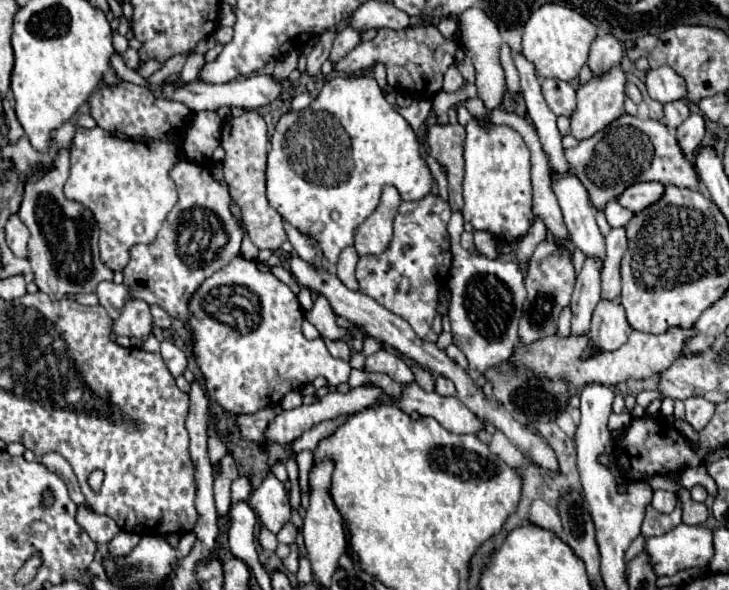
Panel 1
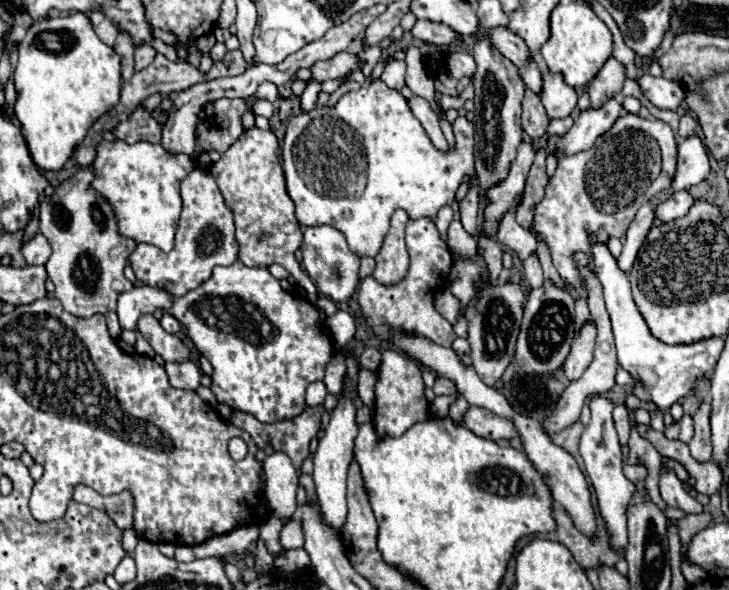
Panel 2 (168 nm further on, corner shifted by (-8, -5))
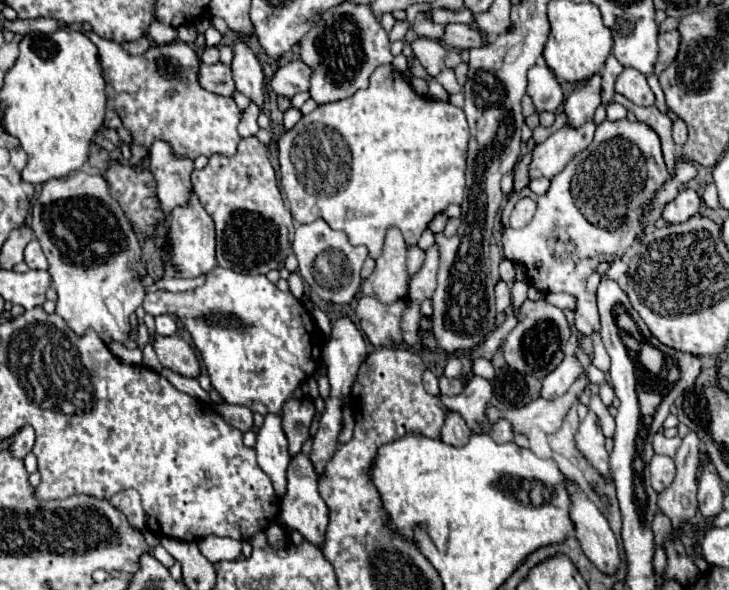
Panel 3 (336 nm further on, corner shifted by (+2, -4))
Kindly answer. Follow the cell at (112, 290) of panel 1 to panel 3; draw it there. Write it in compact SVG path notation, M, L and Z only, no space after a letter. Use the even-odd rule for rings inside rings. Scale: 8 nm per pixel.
M216 266L210 274L206 274L206 282L200 288L178 294L168 290L148 292L142 302L142 308L146 310L146 314L152 316L160 314L178 316L186 326L186 330L190 332L192 342L202 356L202 362L208 370L214 390L228 404L246 406L262 416L266 414L282 416L286 400L290 400L294 396L294 390L316 372L320 362L322 352L320 334L312 314L290 292L280 292L276 284L272 284L264 274L250 276Z

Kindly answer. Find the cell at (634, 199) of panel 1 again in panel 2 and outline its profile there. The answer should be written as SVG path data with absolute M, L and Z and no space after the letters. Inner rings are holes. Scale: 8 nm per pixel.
M680 191L680 193L676 193L676 197L672 197L672 201L664 201L664 205L660 205L660 209L656 209L656 217L664 223L684 217L690 211L694 201L696 199L688 191Z

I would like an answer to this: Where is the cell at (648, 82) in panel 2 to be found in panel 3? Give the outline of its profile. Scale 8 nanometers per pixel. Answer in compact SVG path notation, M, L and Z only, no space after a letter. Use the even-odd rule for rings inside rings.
M624 68L616 80L616 92L632 100L636 106L654 106L654 92L650 90L646 76L634 68Z

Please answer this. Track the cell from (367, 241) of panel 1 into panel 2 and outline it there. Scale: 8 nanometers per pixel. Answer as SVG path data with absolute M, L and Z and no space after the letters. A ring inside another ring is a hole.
M398 209L392 215L392 225L388 231L388 237L376 255L376 269L372 277L382 285L398 285L404 281L408 273L408 251L404 243L404 227L406 227L408 215Z

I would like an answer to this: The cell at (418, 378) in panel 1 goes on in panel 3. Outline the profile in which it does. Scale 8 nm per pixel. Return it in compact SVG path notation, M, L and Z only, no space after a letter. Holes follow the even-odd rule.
M442 376L438 382L440 382L440 392L442 394L456 396L458 392L462 392L462 384L460 384L458 378L446 378L446 376Z

